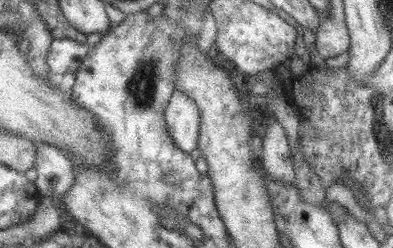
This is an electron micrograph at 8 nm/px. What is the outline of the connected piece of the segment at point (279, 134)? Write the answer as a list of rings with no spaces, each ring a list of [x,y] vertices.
[[[278,121],[270,125],[263,138],[262,161],[266,172],[278,183],[292,185],[296,172],[290,154],[290,142],[284,126]]]

